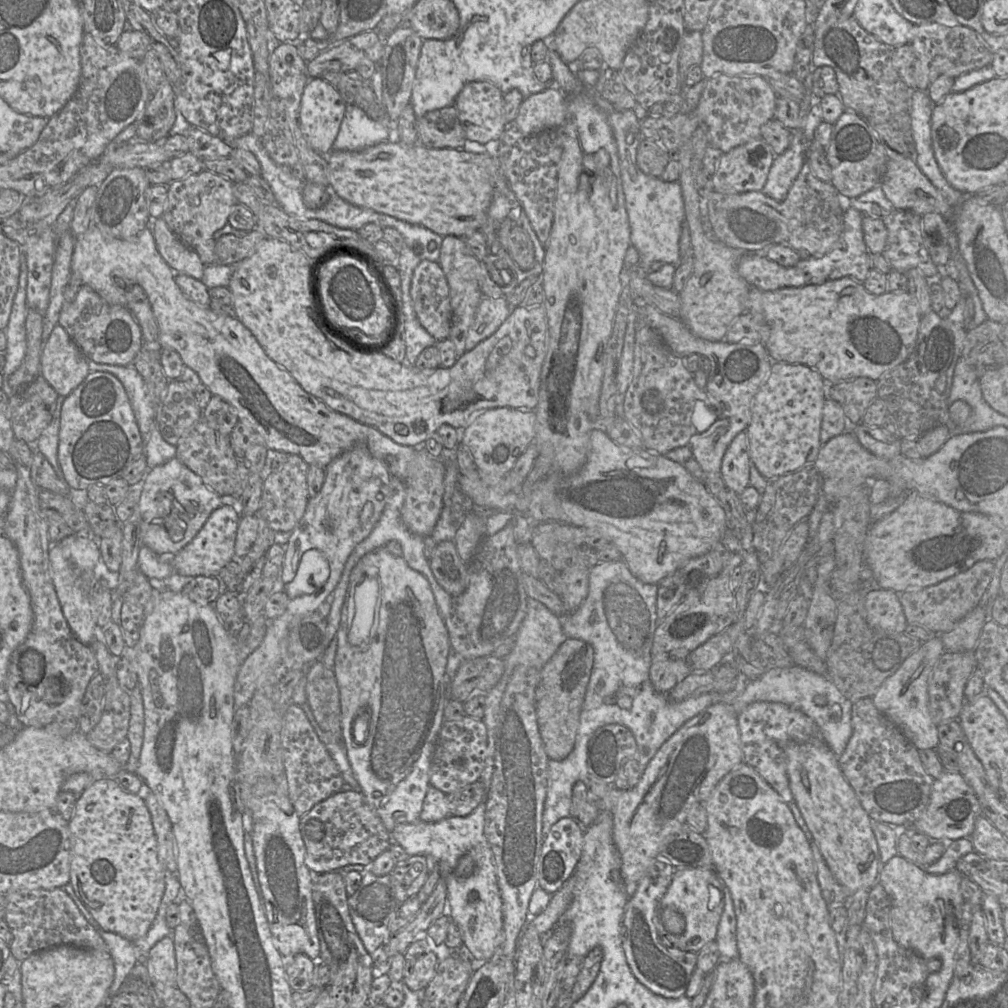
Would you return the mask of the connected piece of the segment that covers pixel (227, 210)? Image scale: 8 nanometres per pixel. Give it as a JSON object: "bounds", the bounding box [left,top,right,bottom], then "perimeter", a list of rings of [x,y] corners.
{"bounds":[162,169,237,265],"perimeter":[[[205,169],[168,184],[168,201],[162,217],[171,231],[198,253],[204,265],[216,264],[214,233],[228,223],[228,217],[237,203],[234,182]]]}

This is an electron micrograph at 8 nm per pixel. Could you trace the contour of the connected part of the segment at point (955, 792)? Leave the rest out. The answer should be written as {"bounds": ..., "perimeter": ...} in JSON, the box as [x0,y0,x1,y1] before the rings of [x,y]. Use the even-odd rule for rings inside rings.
{"bounds":[913,771,982,841],"perimeter":[[[943,771],[942,775],[933,781],[928,804],[913,823],[913,831],[924,834],[931,841],[954,841],[970,837],[975,820],[982,814],[978,798],[963,776],[958,772]]]}

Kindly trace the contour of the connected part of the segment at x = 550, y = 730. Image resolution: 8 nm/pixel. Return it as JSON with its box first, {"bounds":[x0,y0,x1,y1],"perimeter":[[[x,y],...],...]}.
{"bounds":[535,638,593,760],"perimeter":[[[568,638],[542,668],[540,682],[536,688],[535,707],[539,732],[550,759],[563,760],[574,748],[593,663],[592,646],[585,641]]]}

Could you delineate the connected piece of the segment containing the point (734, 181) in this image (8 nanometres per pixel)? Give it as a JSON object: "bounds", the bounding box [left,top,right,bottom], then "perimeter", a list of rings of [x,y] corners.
{"bounds":[713,137,775,194],"perimeter":[[[762,137],[724,153],[713,175],[714,191],[723,194],[761,191],[775,156]]]}

